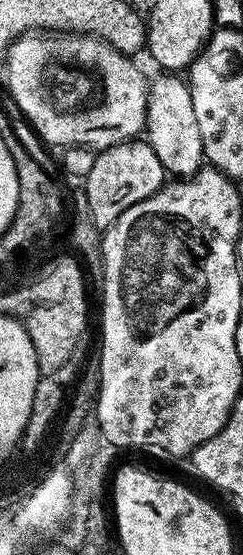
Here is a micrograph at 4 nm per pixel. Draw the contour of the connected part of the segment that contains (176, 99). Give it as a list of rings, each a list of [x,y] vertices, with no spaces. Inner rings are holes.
[[[159,73],[156,79],[150,80],[147,89],[147,126],[145,128],[145,140],[157,153],[157,158],[164,166],[166,174],[171,177],[190,177],[199,172],[204,166],[203,142],[201,141],[201,129],[197,129],[197,116],[193,113],[193,97],[186,78],[175,73]]]

